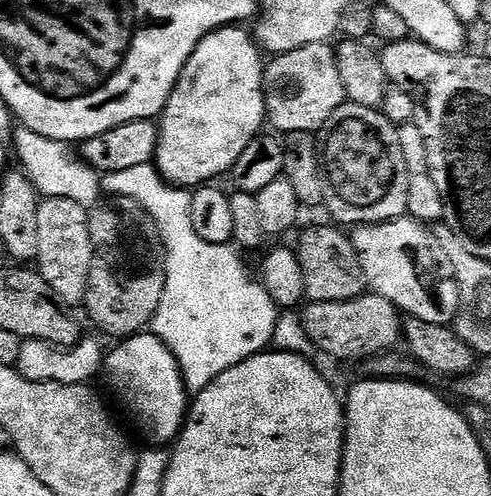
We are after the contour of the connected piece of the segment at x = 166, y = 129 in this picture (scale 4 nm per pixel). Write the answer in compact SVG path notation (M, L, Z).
M226 26L208 32L183 66L171 98L161 111L155 167L165 180L176 187L196 190L216 181L213 179L224 172L225 175L232 173L235 162L239 162L239 154L243 154L247 145L266 127L263 52L256 39L250 33L248 36L243 29L241 26Z

